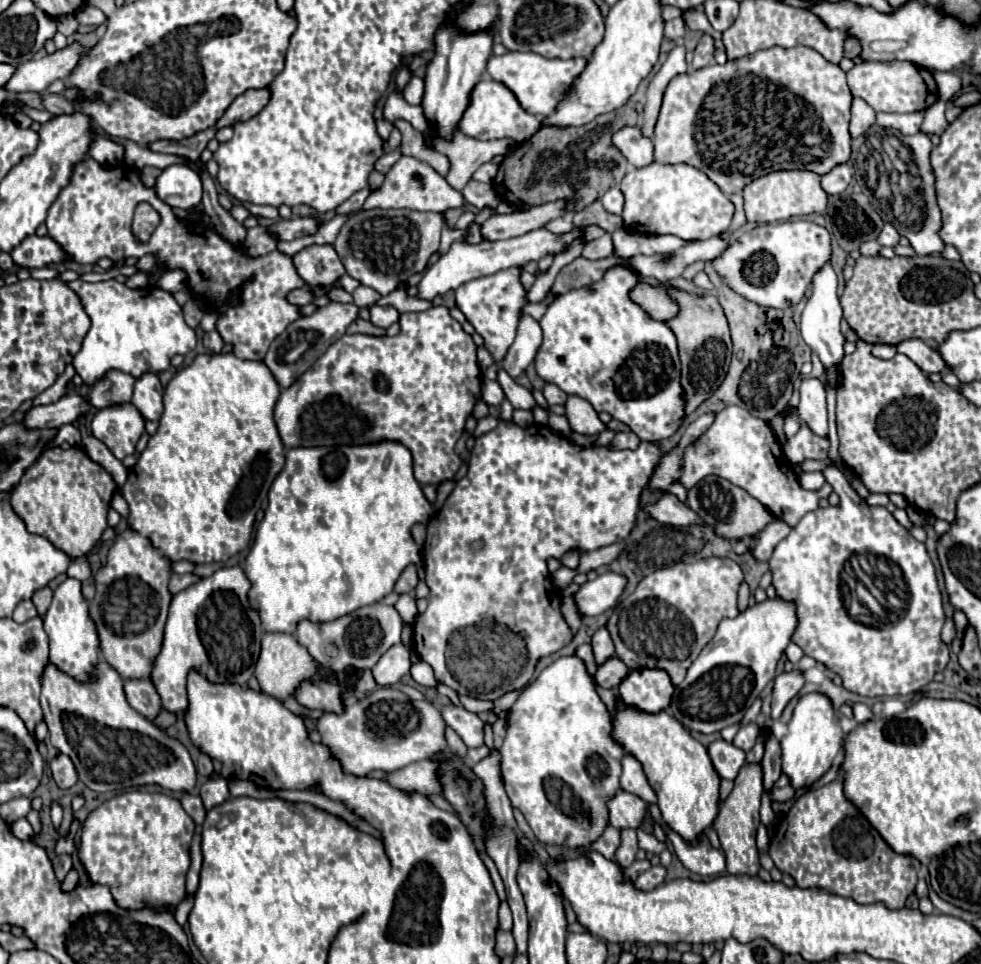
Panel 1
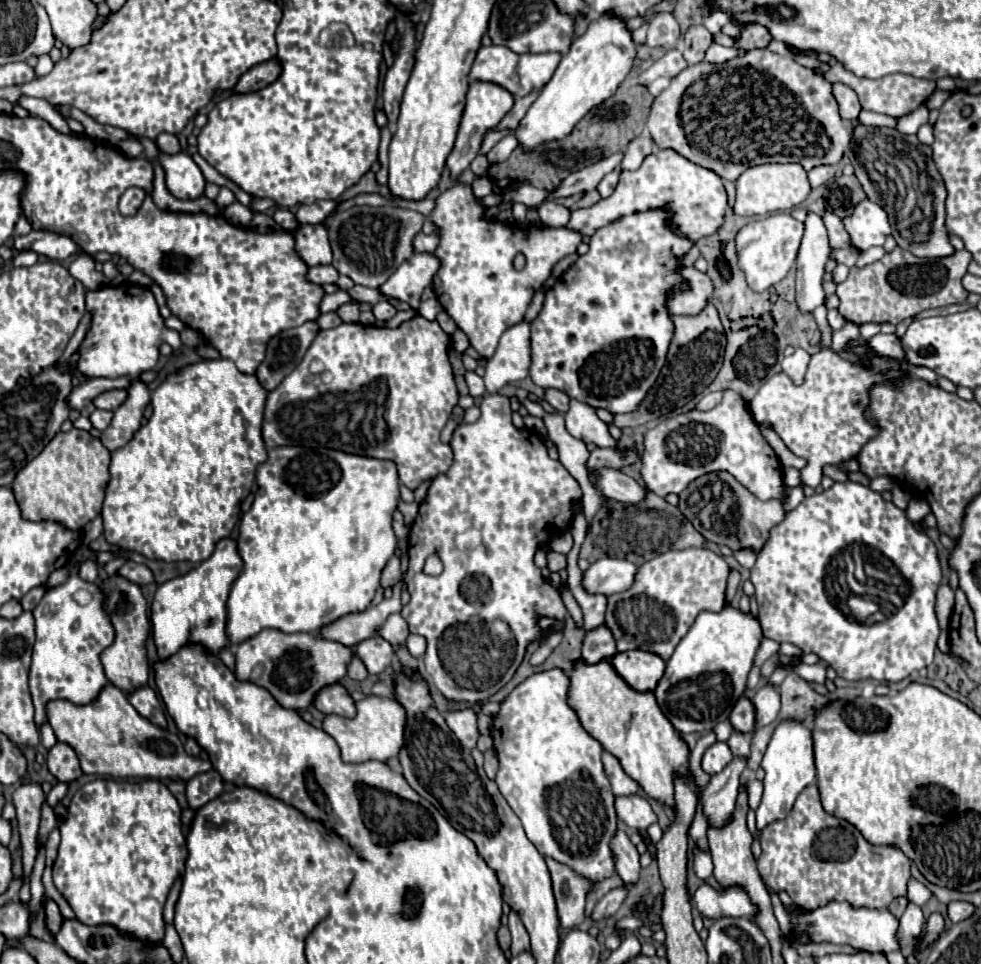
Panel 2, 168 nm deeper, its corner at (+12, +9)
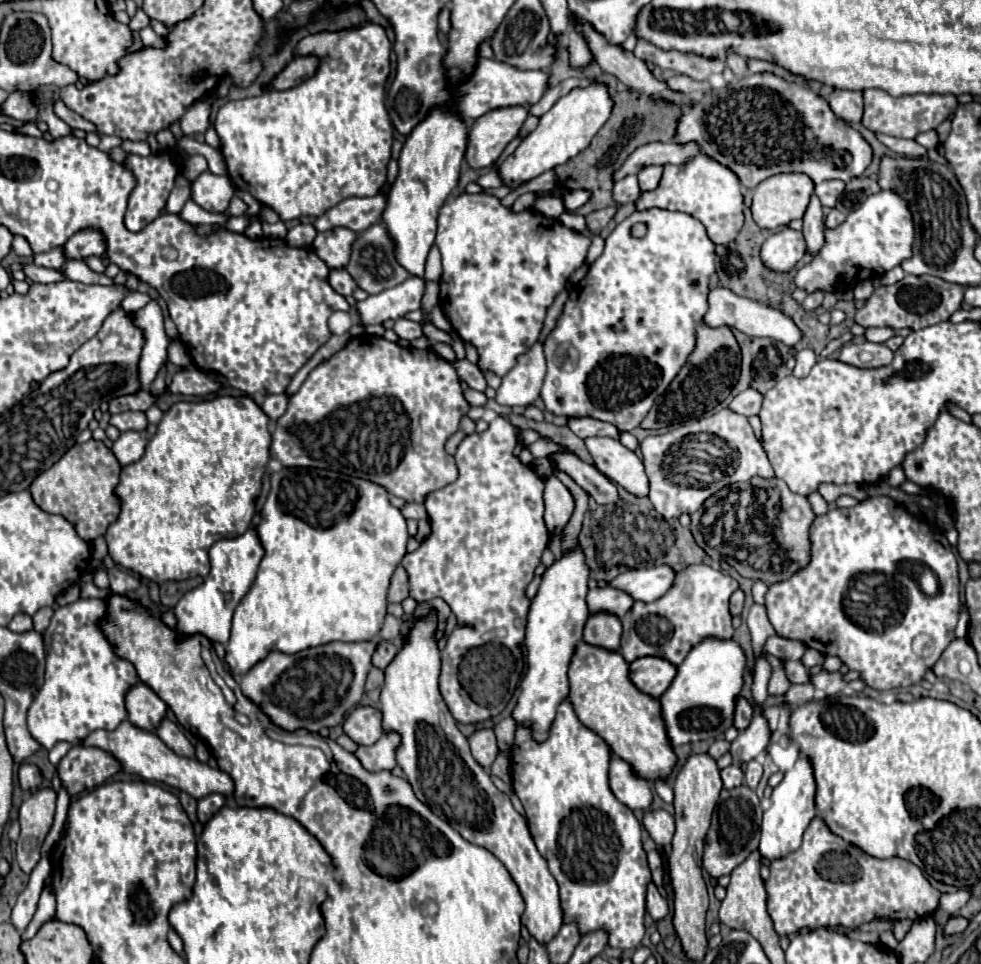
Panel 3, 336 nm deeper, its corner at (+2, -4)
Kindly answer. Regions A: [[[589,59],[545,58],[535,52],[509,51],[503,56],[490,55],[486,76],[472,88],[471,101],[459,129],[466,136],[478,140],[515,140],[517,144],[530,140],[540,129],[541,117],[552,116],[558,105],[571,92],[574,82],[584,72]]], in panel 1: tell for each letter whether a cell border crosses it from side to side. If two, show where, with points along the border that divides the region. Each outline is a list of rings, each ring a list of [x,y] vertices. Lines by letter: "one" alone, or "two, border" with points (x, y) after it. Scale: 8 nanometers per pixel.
A: two, border (486, 76), (488, 75), (503, 83), (526, 111), (535, 114), (539, 118)

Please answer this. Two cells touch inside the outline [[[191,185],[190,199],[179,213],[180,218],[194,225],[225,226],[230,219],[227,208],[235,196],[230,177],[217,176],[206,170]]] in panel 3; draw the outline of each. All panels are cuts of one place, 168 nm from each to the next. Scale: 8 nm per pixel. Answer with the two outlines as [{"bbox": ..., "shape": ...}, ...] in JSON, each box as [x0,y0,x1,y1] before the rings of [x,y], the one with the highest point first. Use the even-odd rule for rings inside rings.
[{"bbox":[190,170,235,213],"shape":[[[206,170],[191,182],[190,199],[208,212],[227,213],[230,199],[235,196],[235,186],[227,175],[217,176]]]},{"bbox":[179,199,230,226],"shape":[[[192,199],[186,201],[186,205],[182,208],[179,216],[182,220],[194,225],[225,226],[228,219],[230,219],[229,213],[208,212],[194,203]]]}]

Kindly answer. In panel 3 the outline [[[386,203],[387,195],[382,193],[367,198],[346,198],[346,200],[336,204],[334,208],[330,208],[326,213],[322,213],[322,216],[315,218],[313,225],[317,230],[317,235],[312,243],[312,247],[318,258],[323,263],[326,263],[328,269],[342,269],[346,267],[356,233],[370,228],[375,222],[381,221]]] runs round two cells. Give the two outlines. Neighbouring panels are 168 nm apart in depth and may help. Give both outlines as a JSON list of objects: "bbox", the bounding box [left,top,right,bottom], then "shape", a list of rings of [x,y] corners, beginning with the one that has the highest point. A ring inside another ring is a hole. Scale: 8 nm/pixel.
[{"bbox":[313,193,387,233],"shape":[[[382,193],[367,198],[346,198],[334,208],[322,213],[322,216],[316,217],[313,225],[317,232],[342,227],[358,233],[381,221],[386,203],[387,195]]]},{"bbox":[312,228,355,269],"shape":[[[334,228],[325,232],[317,232],[312,243],[318,258],[326,263],[328,269],[342,269],[349,261],[355,232],[348,228]]]}]

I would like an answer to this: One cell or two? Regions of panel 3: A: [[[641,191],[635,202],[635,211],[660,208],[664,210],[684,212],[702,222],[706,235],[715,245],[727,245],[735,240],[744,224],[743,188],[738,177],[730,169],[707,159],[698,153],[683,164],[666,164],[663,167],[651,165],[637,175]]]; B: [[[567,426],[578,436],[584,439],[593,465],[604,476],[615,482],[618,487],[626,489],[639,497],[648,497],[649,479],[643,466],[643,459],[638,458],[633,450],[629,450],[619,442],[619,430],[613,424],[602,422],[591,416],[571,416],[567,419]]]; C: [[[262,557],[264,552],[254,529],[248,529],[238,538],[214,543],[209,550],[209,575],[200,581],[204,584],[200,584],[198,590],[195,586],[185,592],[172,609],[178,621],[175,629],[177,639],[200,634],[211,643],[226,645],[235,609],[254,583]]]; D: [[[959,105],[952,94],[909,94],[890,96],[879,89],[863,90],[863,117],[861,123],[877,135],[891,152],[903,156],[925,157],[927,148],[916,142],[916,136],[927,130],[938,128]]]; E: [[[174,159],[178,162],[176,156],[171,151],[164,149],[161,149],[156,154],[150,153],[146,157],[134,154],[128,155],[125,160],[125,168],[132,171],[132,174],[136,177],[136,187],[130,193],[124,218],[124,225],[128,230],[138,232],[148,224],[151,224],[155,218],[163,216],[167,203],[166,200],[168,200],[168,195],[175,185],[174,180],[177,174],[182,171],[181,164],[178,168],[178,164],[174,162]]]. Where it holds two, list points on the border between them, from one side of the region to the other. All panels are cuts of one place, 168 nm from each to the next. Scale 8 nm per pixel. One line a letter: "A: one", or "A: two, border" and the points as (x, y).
A: two, border (663, 167), (657, 185), (652, 189), (641, 191)
B: two, border (584, 439), (594, 435), (608, 435), (618, 439)
C: one
D: two, border (877, 135), (885, 133), (914, 139)
E: one

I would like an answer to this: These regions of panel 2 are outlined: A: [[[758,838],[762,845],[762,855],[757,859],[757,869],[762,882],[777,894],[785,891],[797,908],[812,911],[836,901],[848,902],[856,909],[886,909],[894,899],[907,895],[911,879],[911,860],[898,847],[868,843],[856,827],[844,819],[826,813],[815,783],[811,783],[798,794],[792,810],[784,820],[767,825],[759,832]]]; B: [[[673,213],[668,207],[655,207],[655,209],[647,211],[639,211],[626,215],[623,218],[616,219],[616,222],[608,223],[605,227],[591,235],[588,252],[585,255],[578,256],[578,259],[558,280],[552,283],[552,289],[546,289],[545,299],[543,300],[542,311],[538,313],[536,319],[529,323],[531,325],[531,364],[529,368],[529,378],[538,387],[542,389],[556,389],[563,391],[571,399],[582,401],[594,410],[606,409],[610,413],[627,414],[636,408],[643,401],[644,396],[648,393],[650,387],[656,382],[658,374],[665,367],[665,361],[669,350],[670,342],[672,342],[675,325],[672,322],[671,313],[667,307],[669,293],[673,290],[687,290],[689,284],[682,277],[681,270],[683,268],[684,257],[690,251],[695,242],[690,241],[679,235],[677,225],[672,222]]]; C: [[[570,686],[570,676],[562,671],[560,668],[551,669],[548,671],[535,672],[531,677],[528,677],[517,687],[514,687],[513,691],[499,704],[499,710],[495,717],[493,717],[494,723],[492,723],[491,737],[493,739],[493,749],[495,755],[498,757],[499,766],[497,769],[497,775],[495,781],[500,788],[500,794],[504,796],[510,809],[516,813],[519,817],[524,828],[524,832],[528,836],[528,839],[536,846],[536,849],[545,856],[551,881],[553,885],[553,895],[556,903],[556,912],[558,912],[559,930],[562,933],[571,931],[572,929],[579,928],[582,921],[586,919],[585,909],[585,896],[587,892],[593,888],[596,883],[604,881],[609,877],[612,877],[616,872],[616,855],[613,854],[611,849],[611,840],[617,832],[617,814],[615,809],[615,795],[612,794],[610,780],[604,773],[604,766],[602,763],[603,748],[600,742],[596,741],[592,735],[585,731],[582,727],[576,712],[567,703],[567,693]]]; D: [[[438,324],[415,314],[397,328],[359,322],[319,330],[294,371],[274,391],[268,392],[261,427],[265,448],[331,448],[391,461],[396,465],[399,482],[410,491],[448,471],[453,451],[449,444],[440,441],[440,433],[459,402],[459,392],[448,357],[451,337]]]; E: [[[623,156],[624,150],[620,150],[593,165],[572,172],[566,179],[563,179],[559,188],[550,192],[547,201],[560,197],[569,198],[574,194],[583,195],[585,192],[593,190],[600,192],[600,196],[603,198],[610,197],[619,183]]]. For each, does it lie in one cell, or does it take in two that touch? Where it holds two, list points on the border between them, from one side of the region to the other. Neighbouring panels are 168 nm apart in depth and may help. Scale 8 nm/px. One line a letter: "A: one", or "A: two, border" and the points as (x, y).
A: one
B: one
C: two, border (545, 857), (551, 856), (566, 864), (578, 875), (583, 876), (591, 887)
D: one
E: two, border (619, 167), (613, 168), (597, 184), (597, 189)

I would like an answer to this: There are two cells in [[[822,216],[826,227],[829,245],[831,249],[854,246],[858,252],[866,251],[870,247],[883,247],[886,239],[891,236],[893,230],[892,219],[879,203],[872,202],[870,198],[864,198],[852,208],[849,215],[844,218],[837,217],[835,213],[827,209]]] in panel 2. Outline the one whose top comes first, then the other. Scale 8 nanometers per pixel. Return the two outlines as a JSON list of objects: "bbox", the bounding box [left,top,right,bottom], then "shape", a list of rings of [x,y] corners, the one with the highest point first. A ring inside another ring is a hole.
[{"bbox":[841,198,893,252],"shape":[[[864,198],[852,208],[849,215],[841,218],[844,229],[850,235],[851,246],[858,252],[870,247],[883,247],[893,230],[892,219],[879,203]]]},{"bbox":[822,209,851,249],"shape":[[[829,209],[825,212],[822,220],[827,230],[831,249],[851,247],[850,235],[848,235],[848,232],[844,229],[841,217],[837,217],[837,215]]]}]

